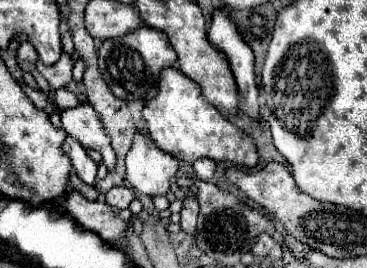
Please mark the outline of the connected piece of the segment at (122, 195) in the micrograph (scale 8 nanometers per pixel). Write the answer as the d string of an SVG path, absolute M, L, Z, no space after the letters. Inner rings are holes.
M116 186L112 190L106 192L106 202L116 208L116 210L124 210L130 206L130 202L134 200L134 192L130 188L124 188L124 186Z

